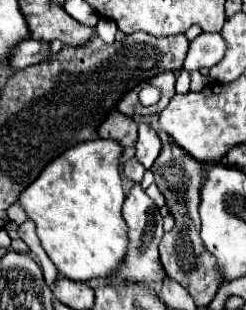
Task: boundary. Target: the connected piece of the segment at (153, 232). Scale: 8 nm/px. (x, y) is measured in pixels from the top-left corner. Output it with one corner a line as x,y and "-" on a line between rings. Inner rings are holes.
133,184
131,192
127,194
127,200
123,204
123,218
129,226
129,252
123,262
123,268
117,272
117,278
129,278
129,280
163,280
165,272
159,264
159,242
163,236
163,218
159,214
159,208
155,202
145,194
141,184

